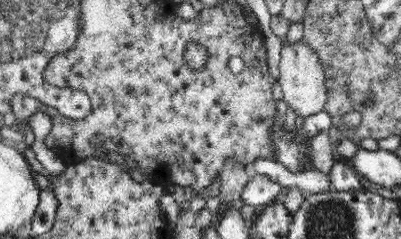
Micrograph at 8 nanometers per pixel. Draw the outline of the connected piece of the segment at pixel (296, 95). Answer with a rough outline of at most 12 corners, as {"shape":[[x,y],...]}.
{"shape":[[283,39],[283,100],[298,117],[321,112],[327,94],[319,55]]}

